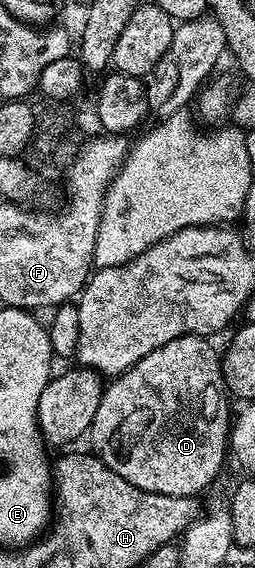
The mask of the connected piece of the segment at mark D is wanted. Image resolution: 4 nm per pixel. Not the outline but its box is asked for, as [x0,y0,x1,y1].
[89,337,233,497]

